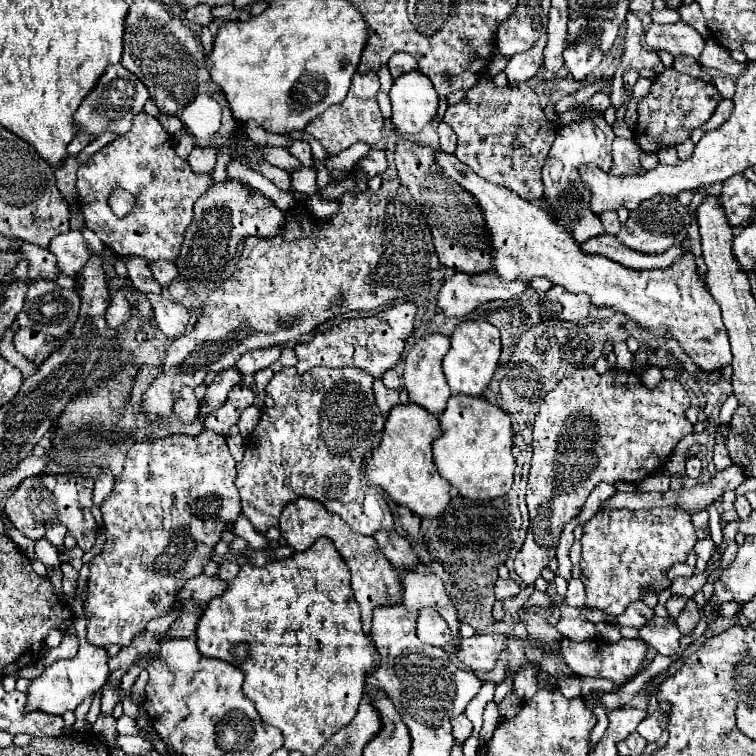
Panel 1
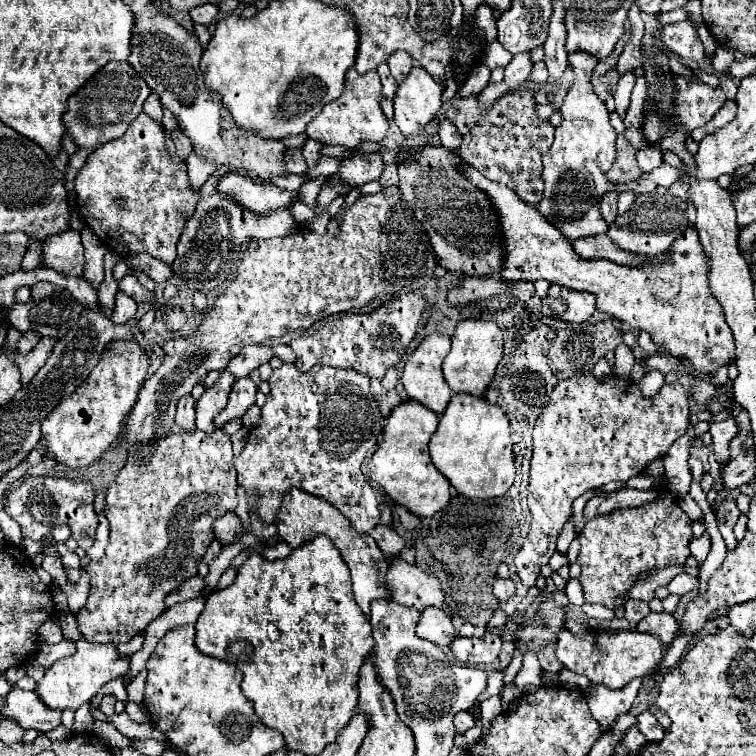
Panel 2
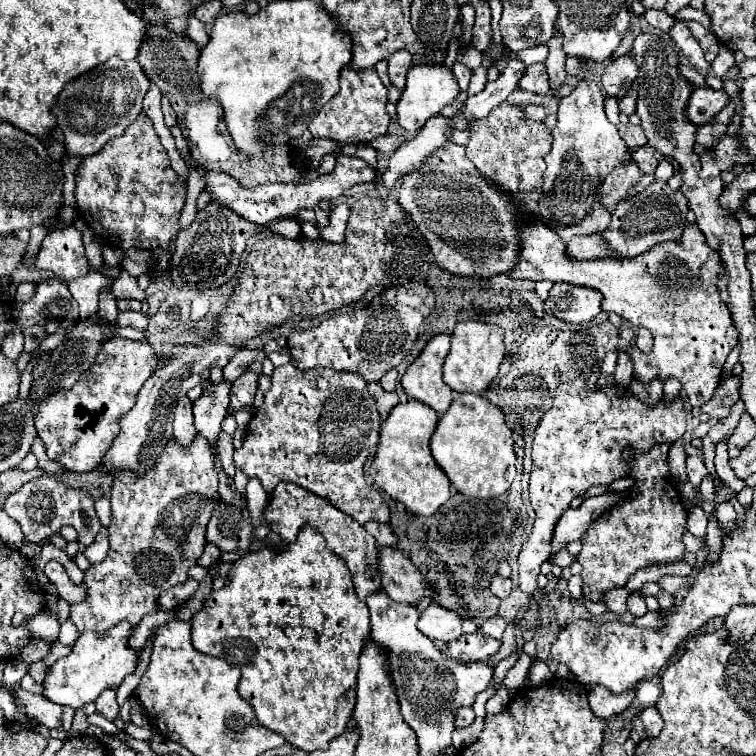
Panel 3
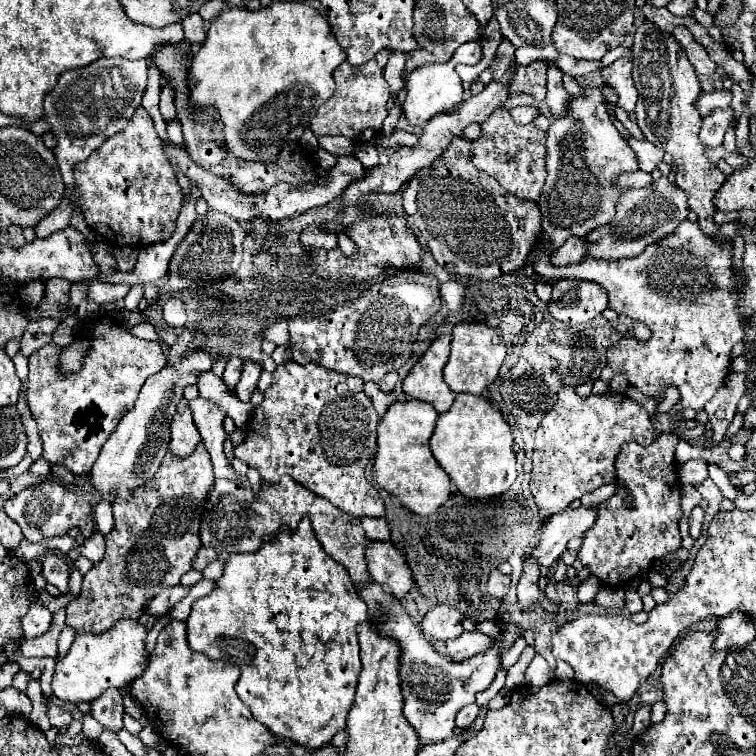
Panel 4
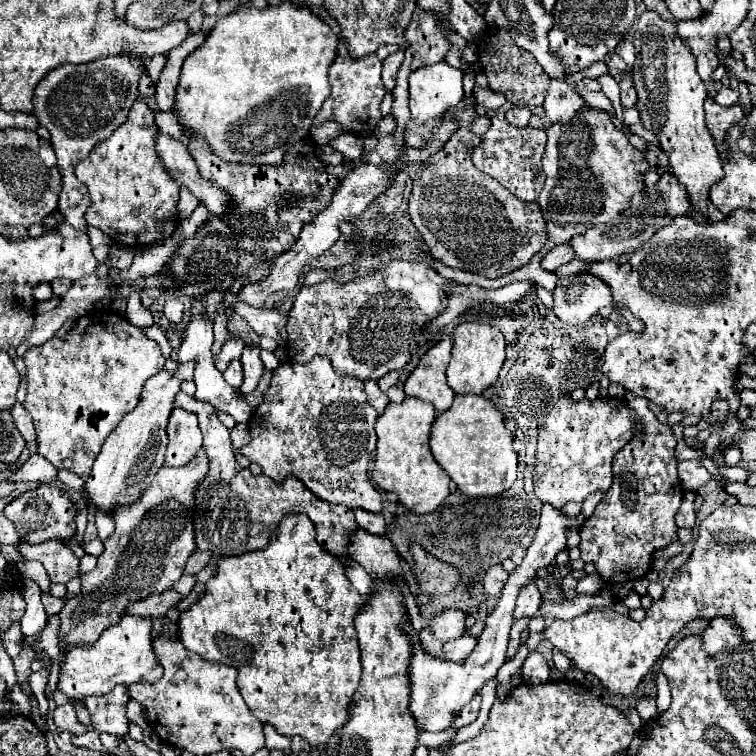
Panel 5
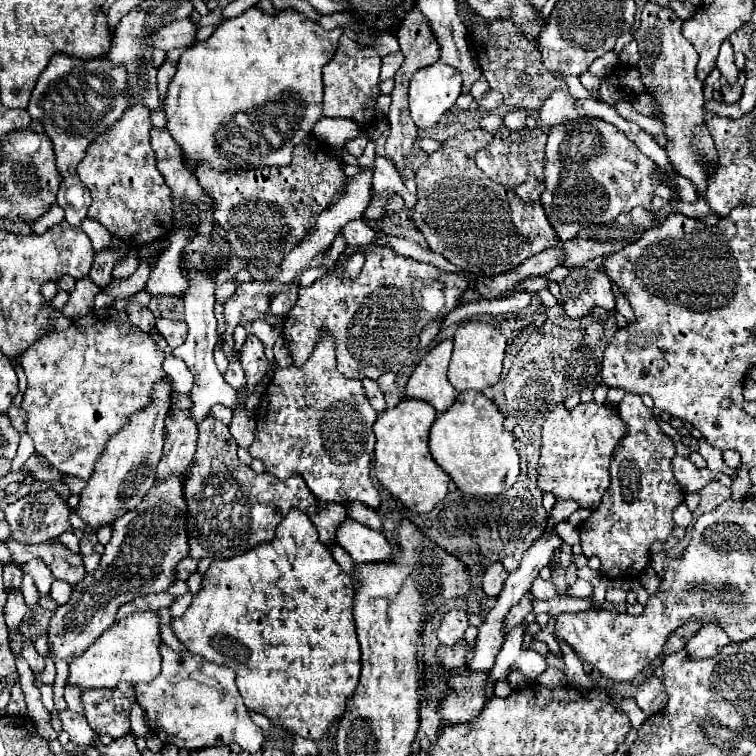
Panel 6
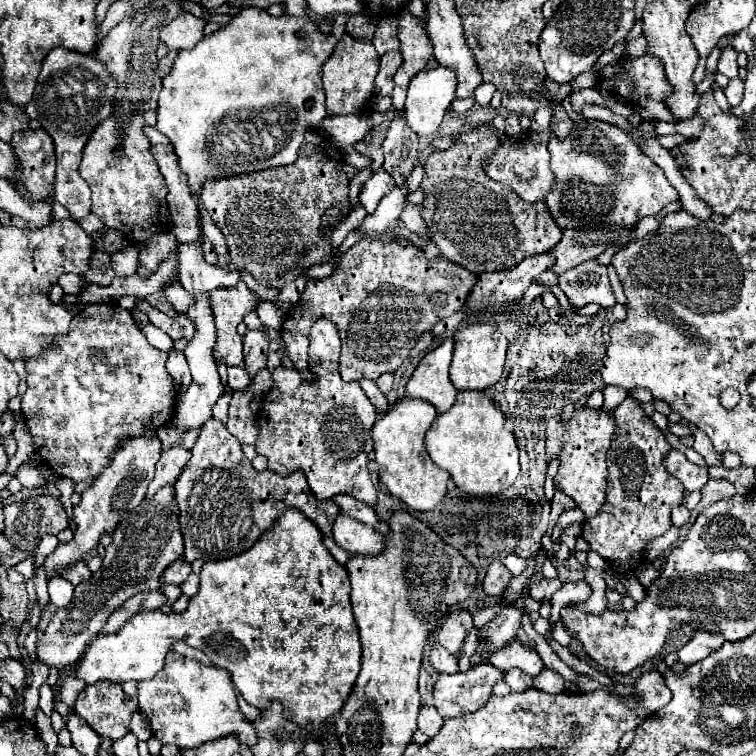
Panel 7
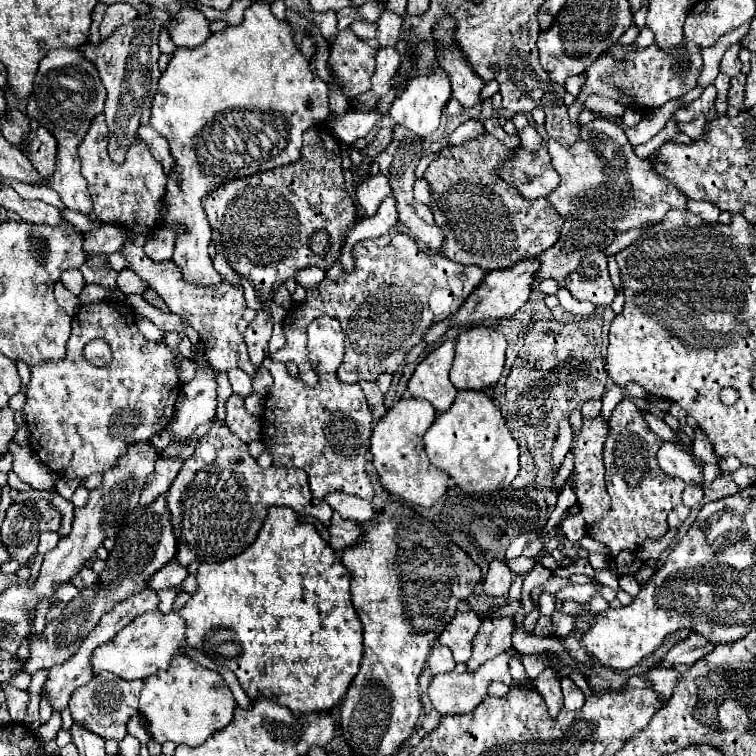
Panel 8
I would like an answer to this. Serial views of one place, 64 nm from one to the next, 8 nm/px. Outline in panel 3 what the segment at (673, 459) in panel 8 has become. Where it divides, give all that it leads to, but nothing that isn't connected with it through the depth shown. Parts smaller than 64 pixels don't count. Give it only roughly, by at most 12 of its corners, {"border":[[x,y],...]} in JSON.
{"border":[[688,456],[688,480],[698,486],[708,474],[702,458]]}

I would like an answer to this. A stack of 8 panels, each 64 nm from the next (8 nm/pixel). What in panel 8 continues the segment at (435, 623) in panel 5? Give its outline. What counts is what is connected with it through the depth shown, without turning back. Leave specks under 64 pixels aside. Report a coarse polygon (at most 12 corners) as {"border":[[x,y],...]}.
{"border":[[458,610],[438,640],[456,662],[472,656],[482,622],[474,610]]}

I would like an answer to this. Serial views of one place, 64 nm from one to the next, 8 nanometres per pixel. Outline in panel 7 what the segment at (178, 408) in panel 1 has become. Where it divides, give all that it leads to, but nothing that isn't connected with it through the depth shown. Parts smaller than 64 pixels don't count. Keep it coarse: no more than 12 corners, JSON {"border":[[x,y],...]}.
{"border":[[182,444],[166,448],[146,498],[174,484],[192,452]]}

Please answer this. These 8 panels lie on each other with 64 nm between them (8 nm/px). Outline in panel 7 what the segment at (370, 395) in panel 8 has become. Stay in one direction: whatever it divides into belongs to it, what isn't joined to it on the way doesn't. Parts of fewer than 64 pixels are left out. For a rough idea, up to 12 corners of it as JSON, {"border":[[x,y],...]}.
{"border":[[360,380],[362,390],[378,412],[386,412],[388,400],[372,380]]}

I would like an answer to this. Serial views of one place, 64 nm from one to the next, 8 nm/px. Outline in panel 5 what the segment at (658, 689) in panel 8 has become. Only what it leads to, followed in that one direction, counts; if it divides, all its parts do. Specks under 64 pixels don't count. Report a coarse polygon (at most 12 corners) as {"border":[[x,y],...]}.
{"border":[[640,698],[636,704],[642,722],[656,716],[656,700]]}

